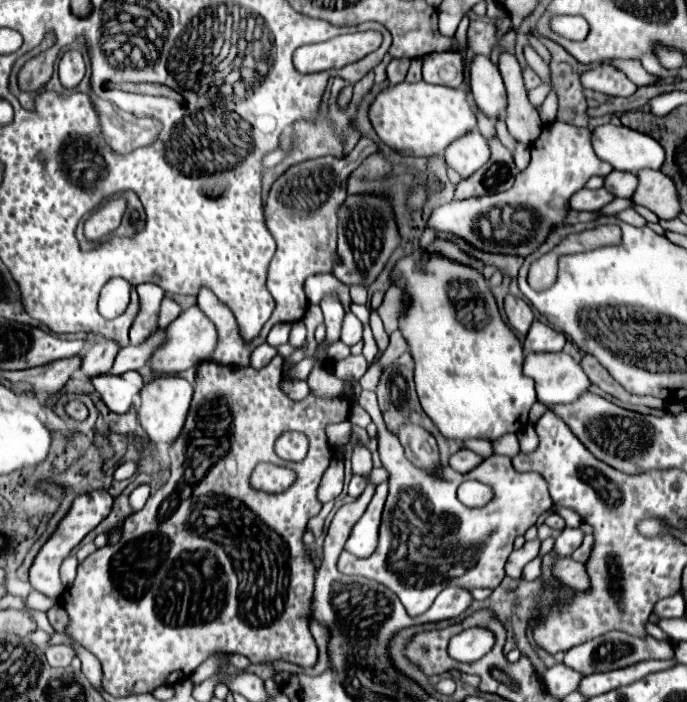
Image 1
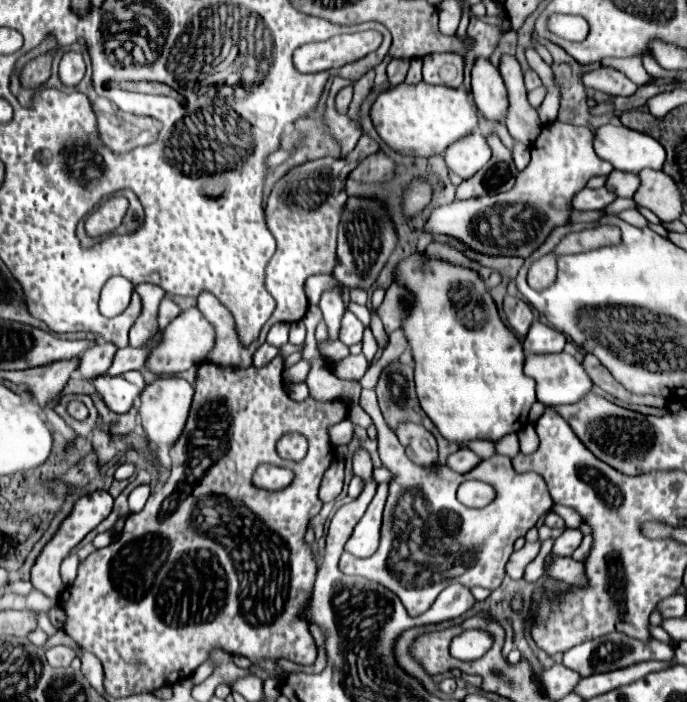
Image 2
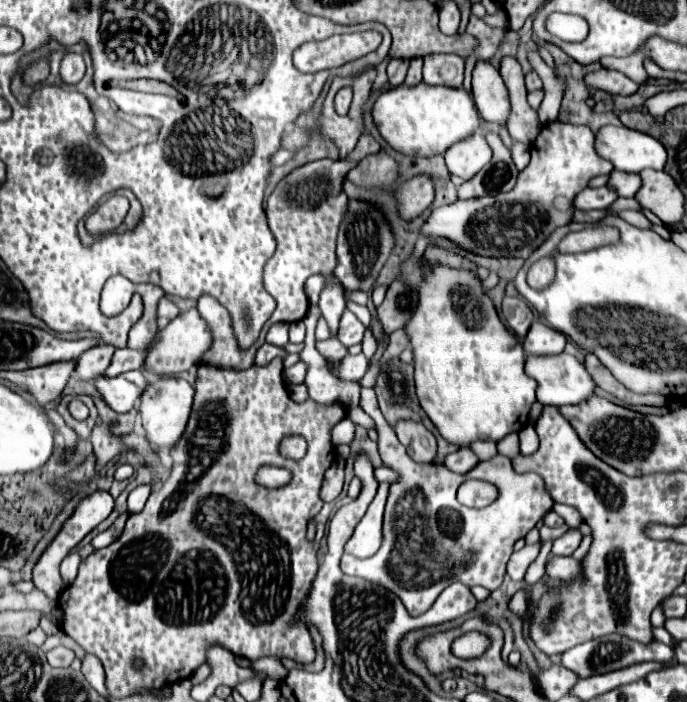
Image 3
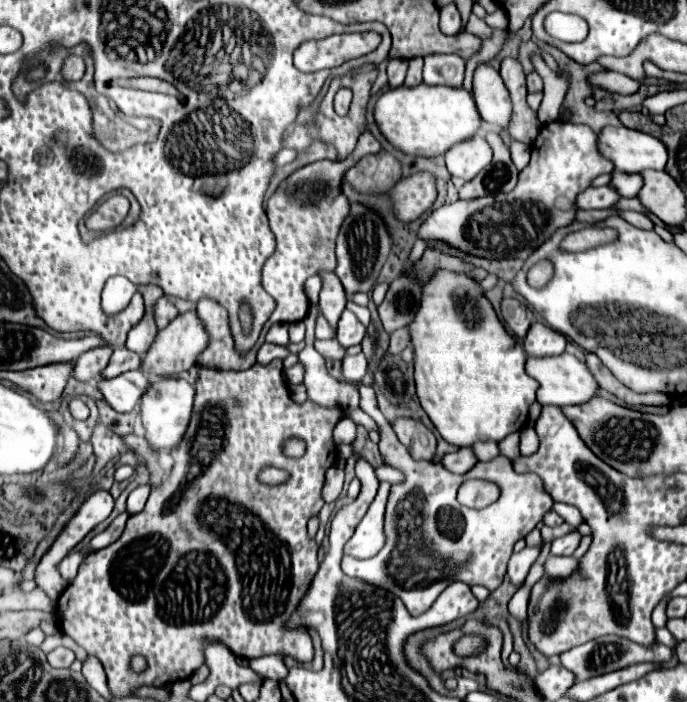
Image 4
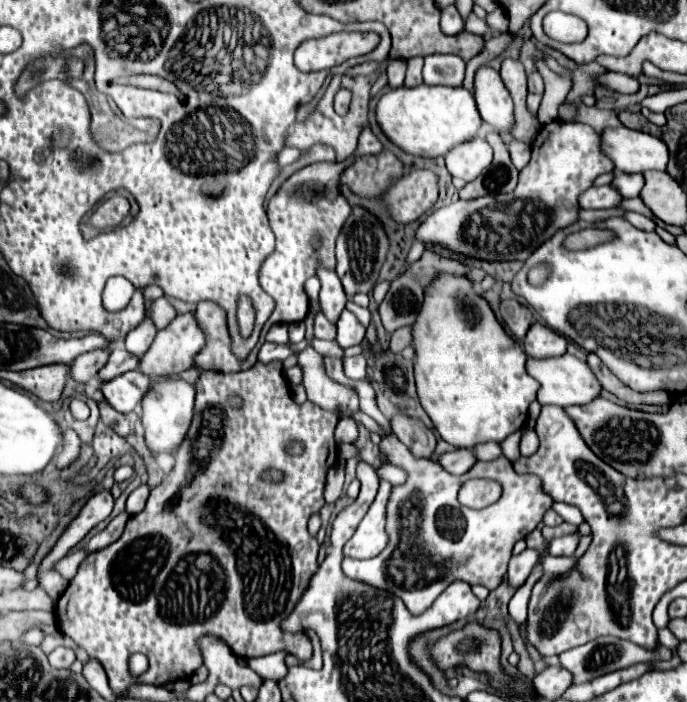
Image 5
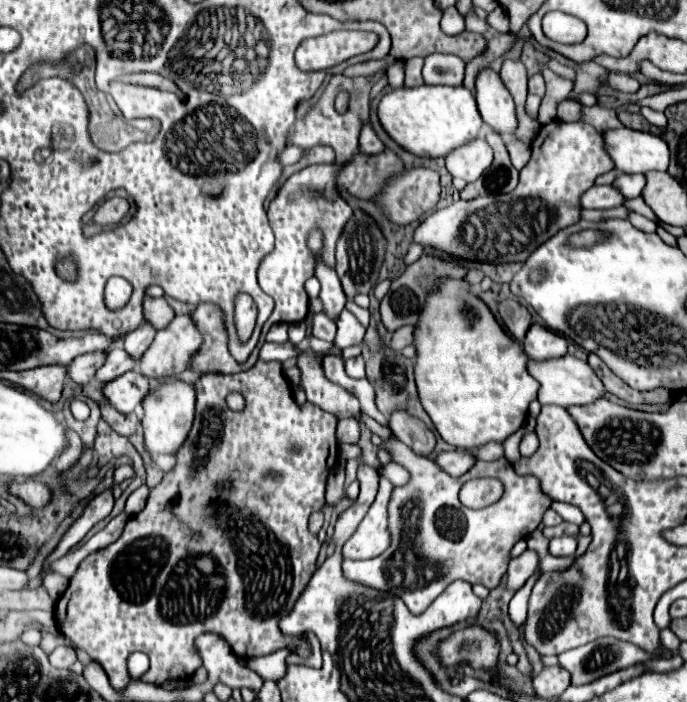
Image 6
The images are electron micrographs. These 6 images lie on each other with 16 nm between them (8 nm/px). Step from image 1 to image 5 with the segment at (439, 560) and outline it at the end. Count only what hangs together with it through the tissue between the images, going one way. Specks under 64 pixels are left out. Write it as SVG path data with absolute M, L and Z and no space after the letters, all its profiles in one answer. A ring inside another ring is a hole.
M324 358L324 366L326 374L334 382L356 390L360 398L360 410L372 416L382 428L388 430L388 436L380 442L380 450L388 452L392 464L404 466L404 470L408 472L408 482L404 486L394 486L388 502L388 548L380 552L380 556L374 556L370 560L344 558L342 572L352 580L358 580L378 590L392 592L394 596L402 598L402 602L412 614L422 614L454 580L464 580L472 586L482 584L488 590L500 586L506 574L512 546L518 540L526 538L542 522L544 512L552 506L552 498L540 488L540 478L530 474L516 474L512 464L504 456L492 462L478 460L462 476L442 472L442 468L434 460L414 456L412 450L394 436L388 418L376 408L374 388L370 382L348 378L344 374L340 358ZM470 478L500 480L504 488L500 500L482 510L470 510L462 506L458 502L458 490ZM422 560L430 562L430 566L422 566Z

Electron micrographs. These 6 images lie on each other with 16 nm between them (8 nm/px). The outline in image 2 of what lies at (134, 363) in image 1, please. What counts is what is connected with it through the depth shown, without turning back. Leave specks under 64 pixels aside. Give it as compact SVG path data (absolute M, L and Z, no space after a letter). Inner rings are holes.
M154 336L154 340L146 346L146 348L120 348L112 360L112 366L108 368L106 376L118 376L122 372L128 372L128 370L142 370L144 368L144 360L148 358L148 352L152 350L154 342L158 340L158 336Z

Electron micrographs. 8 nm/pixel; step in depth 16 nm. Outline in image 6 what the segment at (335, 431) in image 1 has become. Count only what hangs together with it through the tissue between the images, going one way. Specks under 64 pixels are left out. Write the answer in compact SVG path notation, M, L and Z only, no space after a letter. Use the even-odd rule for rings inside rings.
M344 418L338 422L336 438L360 438L360 422L356 418Z

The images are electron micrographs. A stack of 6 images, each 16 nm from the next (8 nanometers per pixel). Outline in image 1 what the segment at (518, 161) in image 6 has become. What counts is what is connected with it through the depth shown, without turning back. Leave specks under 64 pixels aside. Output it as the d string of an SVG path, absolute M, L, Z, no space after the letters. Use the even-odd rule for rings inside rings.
M518 142L516 150L514 150L514 162L516 162L518 170L524 170L528 166L528 162L530 162L530 148Z

